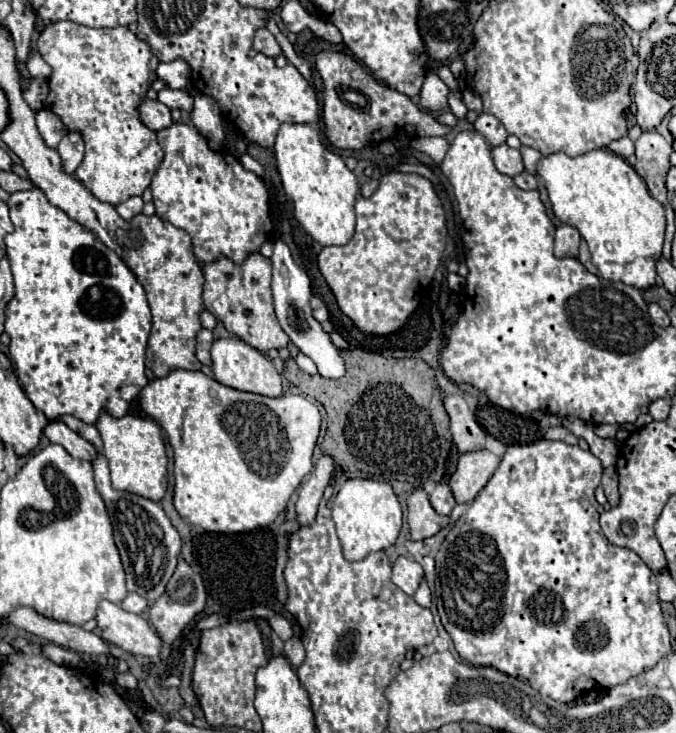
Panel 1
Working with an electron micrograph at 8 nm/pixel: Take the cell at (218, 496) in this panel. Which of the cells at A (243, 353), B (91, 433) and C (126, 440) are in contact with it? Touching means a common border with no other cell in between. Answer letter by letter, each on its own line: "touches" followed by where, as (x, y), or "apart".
A: touches (245, 391)
B: apart
C: touches (161, 429)

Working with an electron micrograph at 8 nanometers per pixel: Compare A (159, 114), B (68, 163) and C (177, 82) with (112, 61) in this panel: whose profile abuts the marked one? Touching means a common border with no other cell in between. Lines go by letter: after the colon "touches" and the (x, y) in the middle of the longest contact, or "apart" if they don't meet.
A: touches (141, 118)
B: touches (84, 148)
C: touches (156, 71)

